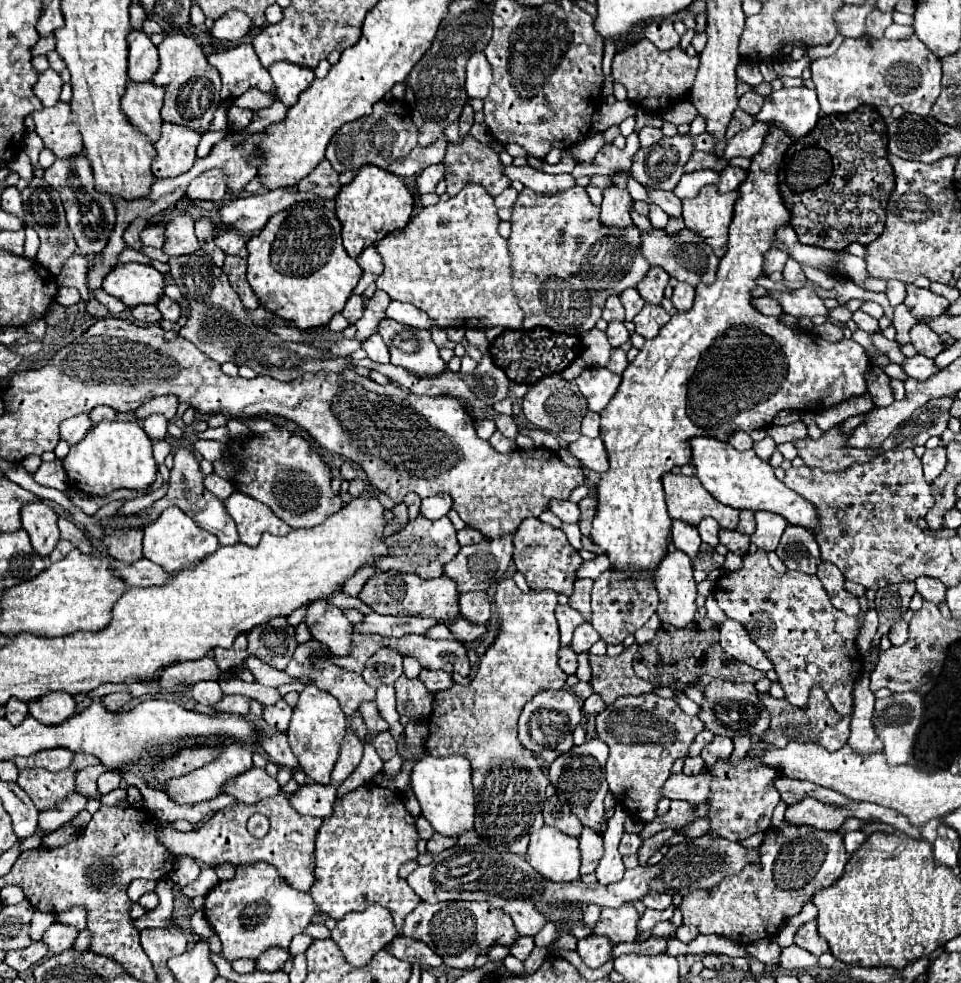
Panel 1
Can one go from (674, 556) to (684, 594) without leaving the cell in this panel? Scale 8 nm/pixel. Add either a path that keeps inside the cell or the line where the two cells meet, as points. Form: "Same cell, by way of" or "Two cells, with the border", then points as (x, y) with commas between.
Same cell, by way of (677, 585)

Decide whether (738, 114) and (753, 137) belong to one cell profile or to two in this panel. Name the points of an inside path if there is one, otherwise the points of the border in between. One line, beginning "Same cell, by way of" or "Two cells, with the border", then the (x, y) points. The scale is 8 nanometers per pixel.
Two cells, with the border (726, 140), (732, 139), (737, 133), (739, 133), (739, 131), (749, 129), (749, 127), (755, 125), (757, 121)

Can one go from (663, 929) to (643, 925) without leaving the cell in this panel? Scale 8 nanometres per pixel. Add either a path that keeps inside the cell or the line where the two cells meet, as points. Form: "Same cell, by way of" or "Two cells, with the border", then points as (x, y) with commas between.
Two cells, with the border (650, 931), (658, 923), (658, 921), (671, 920)

